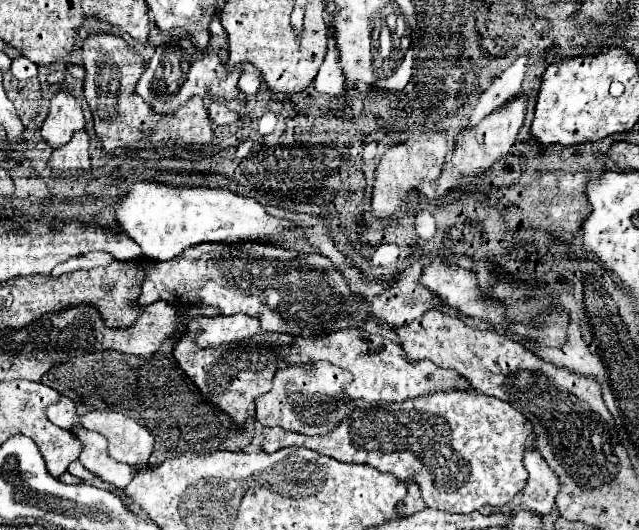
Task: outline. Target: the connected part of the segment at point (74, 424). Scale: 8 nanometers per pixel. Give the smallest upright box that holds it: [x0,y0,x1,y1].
[47,396,81,430]

